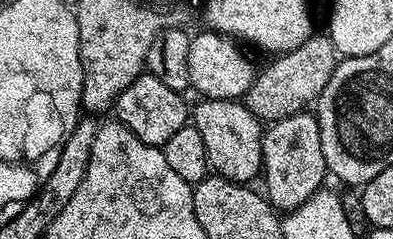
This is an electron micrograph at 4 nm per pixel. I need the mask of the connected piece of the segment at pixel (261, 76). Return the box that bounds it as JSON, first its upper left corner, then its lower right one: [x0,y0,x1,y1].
[243,33,339,124]

